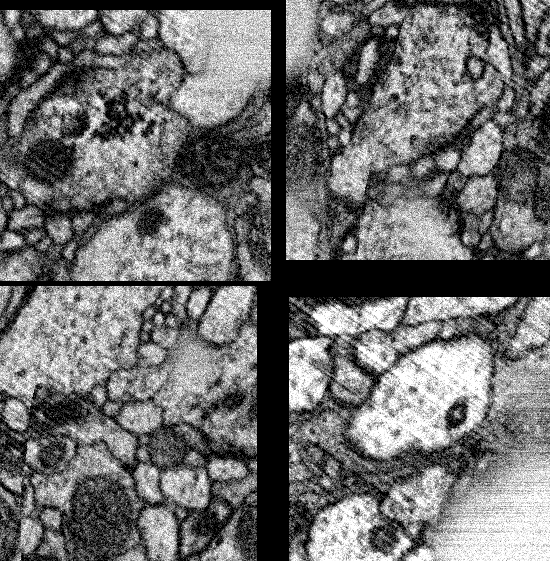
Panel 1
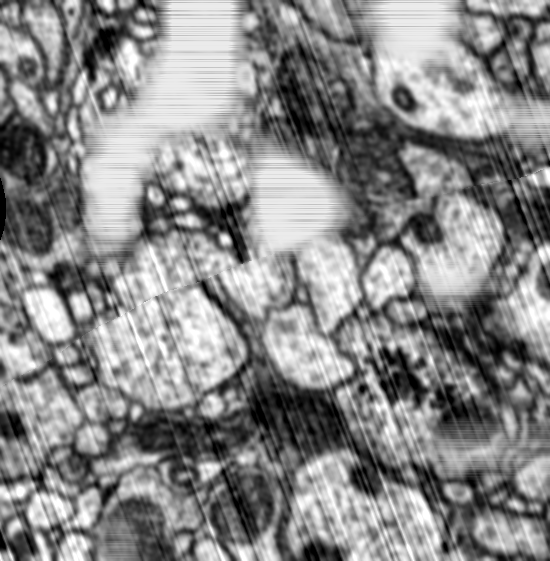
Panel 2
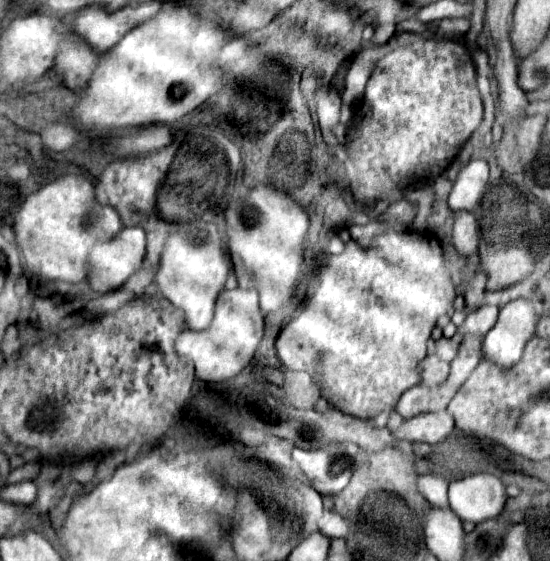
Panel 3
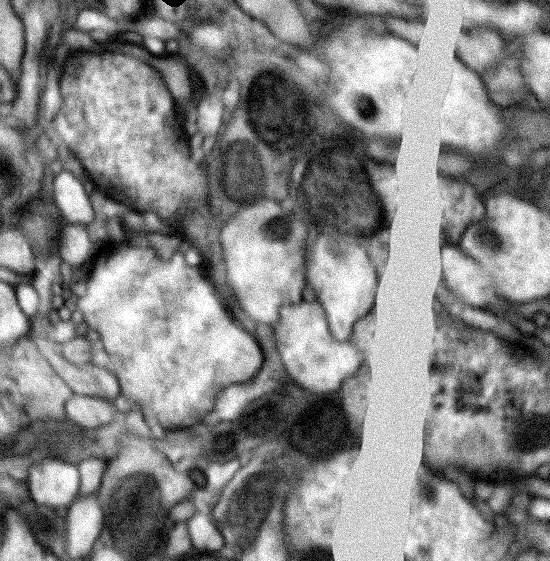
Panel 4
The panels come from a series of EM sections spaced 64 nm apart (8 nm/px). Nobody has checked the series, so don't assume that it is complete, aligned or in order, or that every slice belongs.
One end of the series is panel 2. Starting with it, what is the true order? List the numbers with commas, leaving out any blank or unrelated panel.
2, 1, 4, 3

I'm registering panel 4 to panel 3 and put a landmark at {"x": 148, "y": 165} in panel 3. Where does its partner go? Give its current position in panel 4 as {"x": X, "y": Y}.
{"x": 391, "y": 177}

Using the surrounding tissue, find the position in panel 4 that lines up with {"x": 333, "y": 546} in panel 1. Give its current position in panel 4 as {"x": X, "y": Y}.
{"x": 538, "y": 250}

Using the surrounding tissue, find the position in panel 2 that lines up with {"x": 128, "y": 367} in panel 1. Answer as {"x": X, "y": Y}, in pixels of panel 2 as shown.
{"x": 110, "y": 387}

